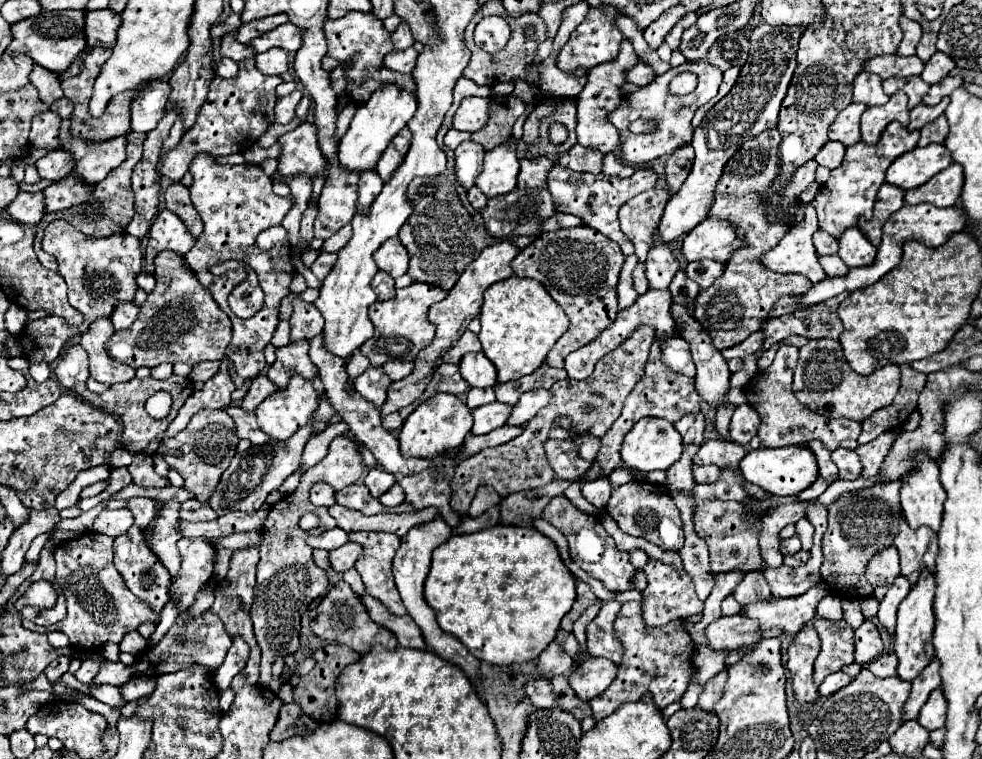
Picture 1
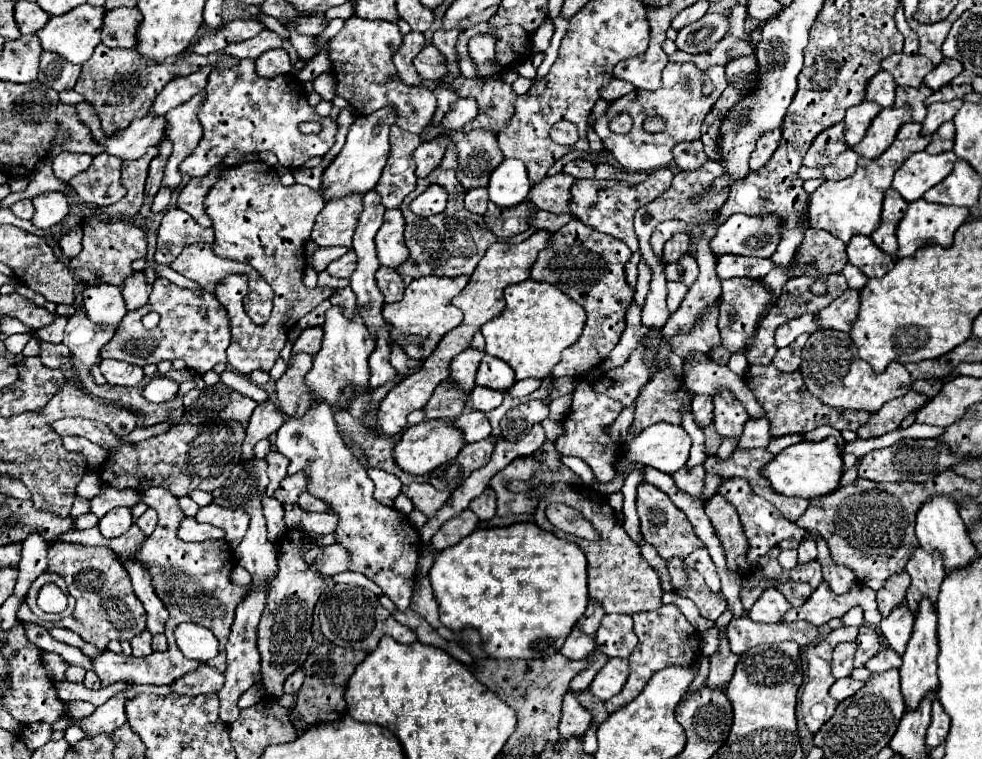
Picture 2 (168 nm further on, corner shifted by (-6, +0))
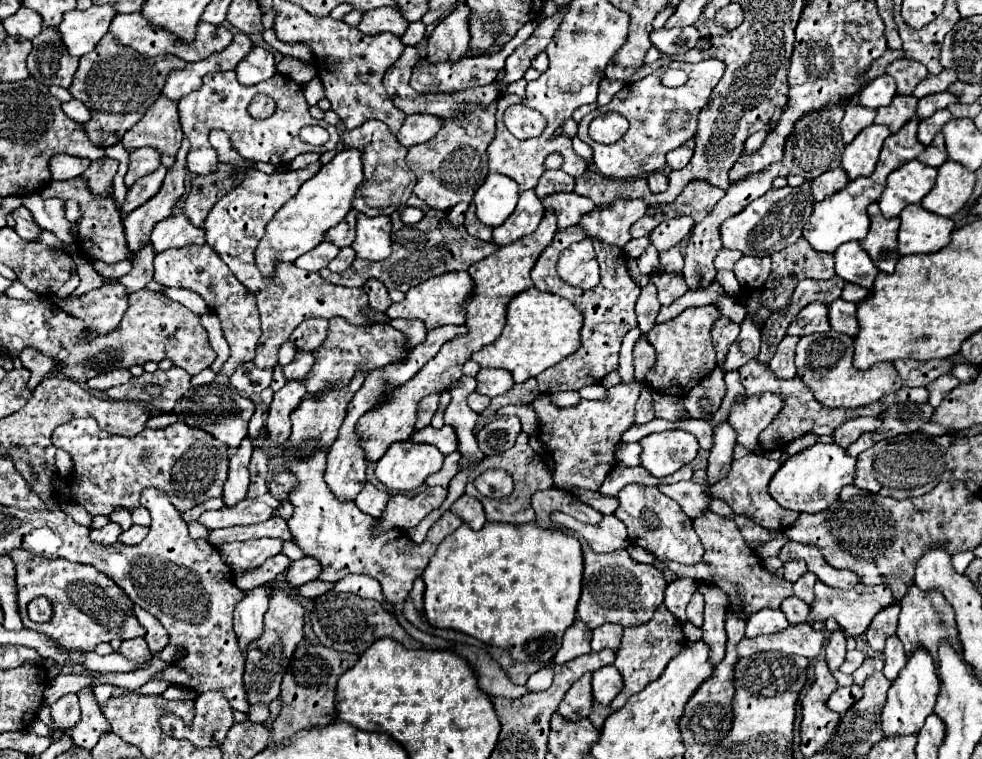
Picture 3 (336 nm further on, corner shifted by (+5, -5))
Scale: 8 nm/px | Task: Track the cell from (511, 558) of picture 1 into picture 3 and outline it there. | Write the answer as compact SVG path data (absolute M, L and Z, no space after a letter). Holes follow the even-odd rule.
M462 523L460 529L456 529L448 539L444 539L434 557L430 559L428 567L424 569L424 583L426 583L426 593L424 593L424 613L430 625L440 627L440 629L454 629L454 631L462 631L466 635L472 635L488 645L494 647L502 647L508 649L514 661L552 661L556 651L562 645L562 637L564 631L574 623L576 619L576 605L580 599L580 591L582 591L582 571L584 571L584 559L582 559L582 547L580 541L576 537L564 535L558 529L542 529L536 523L528 523L528 525L506 525L506 523L486 523L480 531L474 531L470 525Z

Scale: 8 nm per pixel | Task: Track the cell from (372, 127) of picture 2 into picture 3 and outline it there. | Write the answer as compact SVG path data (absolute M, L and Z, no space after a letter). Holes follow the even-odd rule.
M356 149L340 151L328 165L320 169L318 175L308 179L298 189L298 193L286 205L282 205L274 219L266 225L266 233L256 247L256 265L260 267L260 273L272 279L276 275L278 263L292 263L300 255L318 247L324 241L324 233L336 227L352 209L352 199L362 179L364 171L360 163L360 151Z

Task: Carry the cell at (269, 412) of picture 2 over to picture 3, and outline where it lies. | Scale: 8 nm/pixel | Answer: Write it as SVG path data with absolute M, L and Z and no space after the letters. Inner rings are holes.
M244 439L236 455L230 459L230 471L228 471L228 481L224 485L224 503L226 507L234 507L248 495L248 485L250 485L250 473L248 473L248 463L252 457L252 443L250 439Z

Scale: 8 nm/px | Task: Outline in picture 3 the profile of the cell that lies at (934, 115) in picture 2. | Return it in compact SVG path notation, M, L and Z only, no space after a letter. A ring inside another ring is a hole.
M942 109L942 111L936 111L930 119L924 119L920 121L920 127L918 127L918 139L922 145L930 145L932 139L936 137L936 133L942 131L942 127L952 119L952 113L948 109Z

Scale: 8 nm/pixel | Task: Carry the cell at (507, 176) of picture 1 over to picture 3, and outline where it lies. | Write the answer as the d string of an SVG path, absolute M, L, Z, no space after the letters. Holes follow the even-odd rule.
M488 175L486 183L480 185L480 189L474 195L474 205L476 205L476 217L490 227L500 227L516 209L518 203L518 183L504 177L504 175Z

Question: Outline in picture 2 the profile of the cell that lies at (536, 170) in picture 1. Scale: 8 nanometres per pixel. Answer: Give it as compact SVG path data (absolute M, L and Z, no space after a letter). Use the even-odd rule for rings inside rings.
M561 170L553 176L545 176L541 182L533 184L527 198L539 210L549 210L555 214L569 212L567 210L567 190L571 188L571 182L573 182L573 178Z

